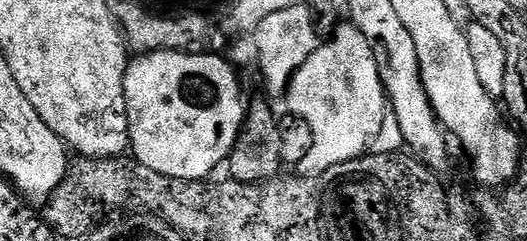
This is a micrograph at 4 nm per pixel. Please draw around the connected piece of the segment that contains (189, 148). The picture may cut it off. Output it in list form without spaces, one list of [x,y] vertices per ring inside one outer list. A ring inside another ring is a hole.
[[[145,53],[136,56],[127,66],[125,83],[123,84],[123,102],[127,104],[127,135],[129,149],[134,160],[140,161],[145,167],[157,171],[166,177],[173,179],[189,179],[201,181],[212,176],[211,173],[219,164],[226,162],[231,156],[231,148],[235,146],[235,140],[243,129],[243,121],[247,118],[248,98],[243,98],[243,85],[235,74],[235,69],[223,58],[223,55],[214,53]]]

